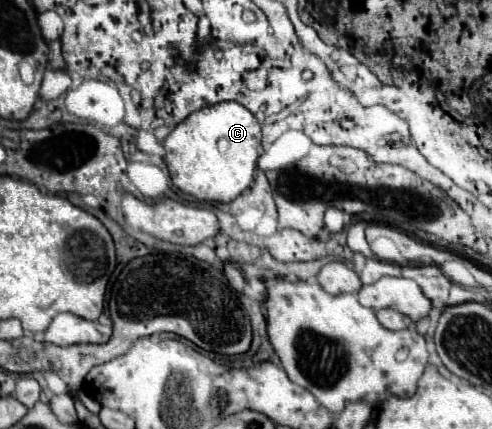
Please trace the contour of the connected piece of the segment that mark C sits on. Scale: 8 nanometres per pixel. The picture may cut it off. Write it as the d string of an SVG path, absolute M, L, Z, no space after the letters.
M221 102L185 118L163 142L171 182L205 202L231 202L249 188L261 148L261 126L239 102Z

